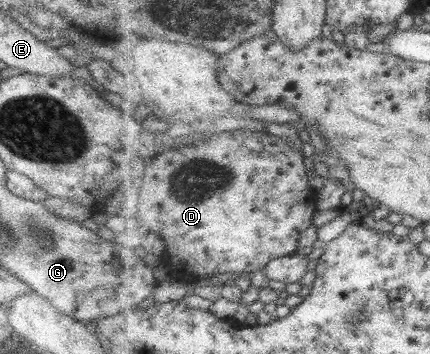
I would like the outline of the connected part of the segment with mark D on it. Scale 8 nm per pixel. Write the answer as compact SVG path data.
M217 129L212 136L197 140L187 145L160 152L154 157L149 158L143 163L142 178L138 185L129 191L123 206L121 215L121 225L129 231L133 231L131 227L131 219L139 217L139 223L143 225L143 229L149 229L151 233L159 233L163 235L163 239L167 241L167 245L163 245L164 263L162 265L163 272L171 274L185 282L194 283L199 279L205 279L210 275L217 273L243 273L243 271L259 271L265 269L266 265L277 259L278 257L294 255L299 247L299 237L303 231L307 231L311 225L316 225L316 216L319 213L317 206L317 191L309 187L309 179L307 179L306 158L302 152L291 147L284 139L269 133L267 130L263 132L251 132L244 130L224 131Z

